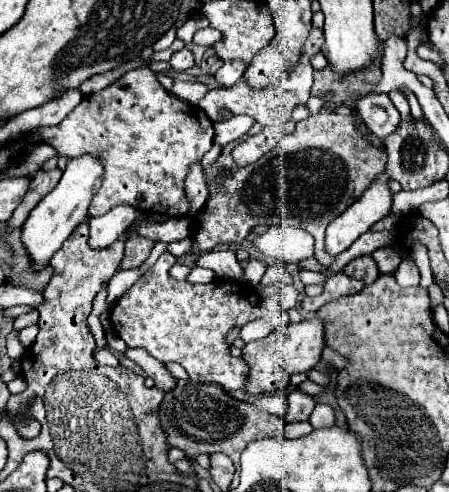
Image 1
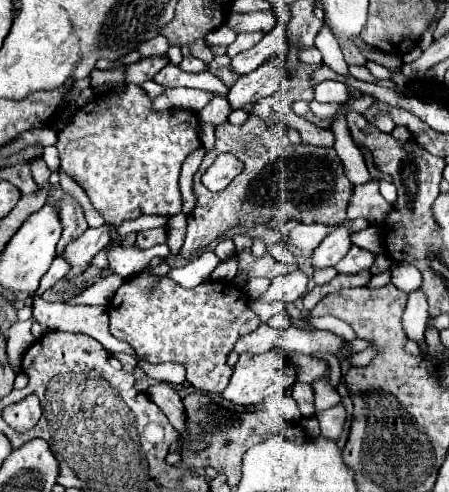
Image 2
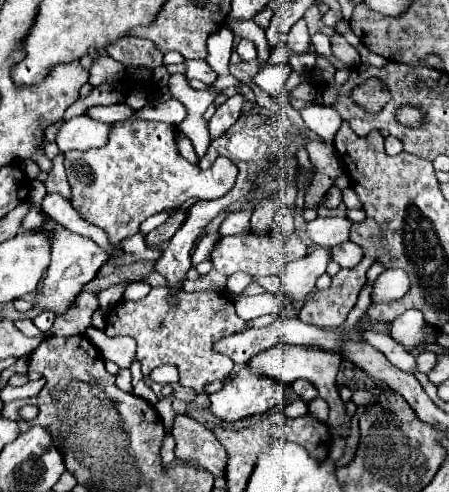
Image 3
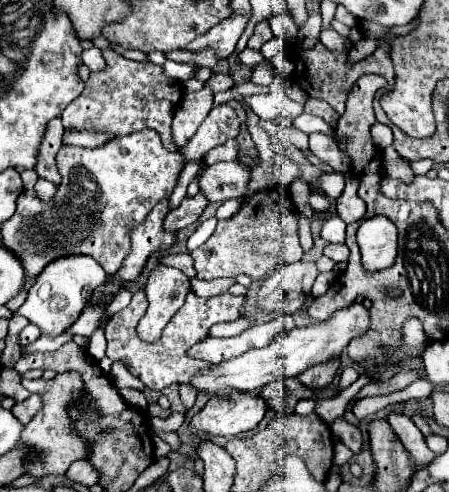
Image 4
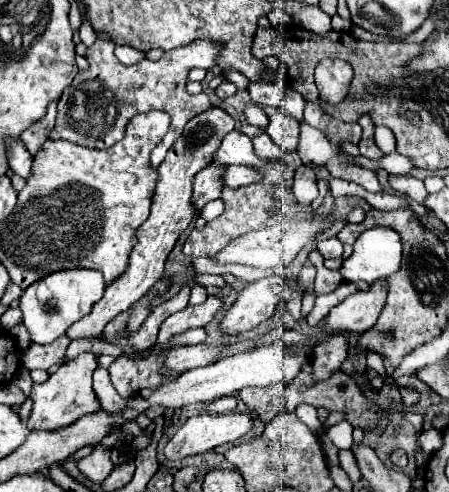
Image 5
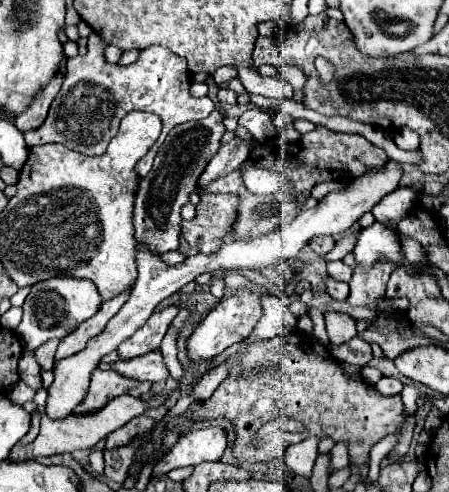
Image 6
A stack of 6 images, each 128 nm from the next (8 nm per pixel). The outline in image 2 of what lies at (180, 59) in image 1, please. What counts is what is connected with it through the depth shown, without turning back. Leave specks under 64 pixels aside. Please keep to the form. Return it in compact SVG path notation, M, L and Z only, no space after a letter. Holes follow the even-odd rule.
M192 56L184 58L182 64L180 64L180 68L182 68L184 72L204 72L204 70L208 70L208 66L206 66L202 60L192 58Z

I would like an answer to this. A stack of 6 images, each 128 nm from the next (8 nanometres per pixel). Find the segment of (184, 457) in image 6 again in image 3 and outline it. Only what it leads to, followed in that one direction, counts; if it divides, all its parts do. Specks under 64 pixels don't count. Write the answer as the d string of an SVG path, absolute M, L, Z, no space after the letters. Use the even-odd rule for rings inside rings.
M240 368L238 376L230 380L230 384L210 394L210 410L222 422L240 422L244 418L268 412L280 400L282 400L282 386L276 384L276 380L264 380L264 376L248 376L248 368Z

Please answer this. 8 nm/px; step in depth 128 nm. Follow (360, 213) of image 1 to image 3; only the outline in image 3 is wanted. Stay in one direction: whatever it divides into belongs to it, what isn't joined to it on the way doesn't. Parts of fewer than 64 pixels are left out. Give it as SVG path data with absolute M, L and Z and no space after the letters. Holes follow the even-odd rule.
M314 250L306 254L302 260L294 260L286 264L280 280L282 292L288 300L304 300L314 292L316 280L326 272L326 264L330 260L330 250Z

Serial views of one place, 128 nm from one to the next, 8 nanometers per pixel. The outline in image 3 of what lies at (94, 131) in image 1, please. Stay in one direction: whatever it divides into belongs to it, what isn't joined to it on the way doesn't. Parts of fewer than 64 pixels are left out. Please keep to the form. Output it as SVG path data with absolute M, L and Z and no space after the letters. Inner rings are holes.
M132 120L116 122L104 148L66 152L64 166L72 188L70 204L86 222L108 234L110 244L116 248L116 258L124 254L120 242L134 236L148 216L176 208L188 198L220 198L236 182L238 168L232 160L220 156L210 168L202 170L180 156L174 140L176 130L170 124Z

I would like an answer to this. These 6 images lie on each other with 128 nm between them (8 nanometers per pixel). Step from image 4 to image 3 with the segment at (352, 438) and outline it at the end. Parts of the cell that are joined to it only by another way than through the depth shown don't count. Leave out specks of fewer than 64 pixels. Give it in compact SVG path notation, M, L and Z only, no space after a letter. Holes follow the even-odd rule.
M276 344L274 348L268 348L252 356L248 366L252 374L274 378L280 384L292 384L292 380L298 380L298 378L306 378L312 384L316 384L316 390L320 392L320 396L328 402L332 410L332 416L328 416L328 426L334 428L338 436L348 438L350 436L350 416L346 414L344 402L340 400L340 394L336 388L336 374L338 374L340 362L342 362L342 356L340 352L334 352L334 350L324 350L318 346L302 346L302 344Z

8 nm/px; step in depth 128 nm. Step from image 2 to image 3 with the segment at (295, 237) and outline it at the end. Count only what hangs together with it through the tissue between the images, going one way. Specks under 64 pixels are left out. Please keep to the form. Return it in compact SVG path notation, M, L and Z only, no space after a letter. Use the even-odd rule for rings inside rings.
M318 216L308 224L308 238L314 244L332 248L336 244L342 244L348 240L348 230L350 230L350 220L344 216Z

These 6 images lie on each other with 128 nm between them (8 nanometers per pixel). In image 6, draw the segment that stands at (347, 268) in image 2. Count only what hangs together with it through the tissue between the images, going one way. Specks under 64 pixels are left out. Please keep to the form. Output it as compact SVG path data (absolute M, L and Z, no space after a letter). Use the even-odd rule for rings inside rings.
M314 236L312 240L308 240L308 246L318 254L318 256L324 256L328 254L332 248L334 248L334 238L332 236Z

